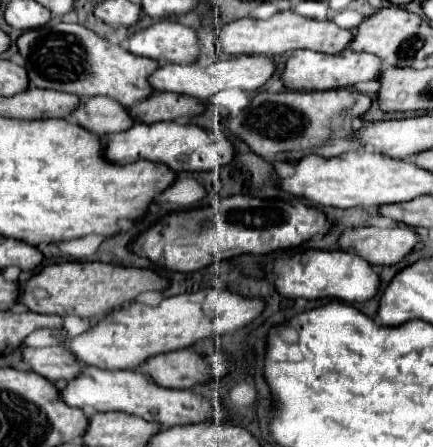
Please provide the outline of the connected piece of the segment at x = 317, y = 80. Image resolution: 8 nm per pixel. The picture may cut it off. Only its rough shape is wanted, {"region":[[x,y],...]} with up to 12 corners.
{"region":[[297,50],[281,82],[333,90],[379,80],[383,60],[347,50]]}

